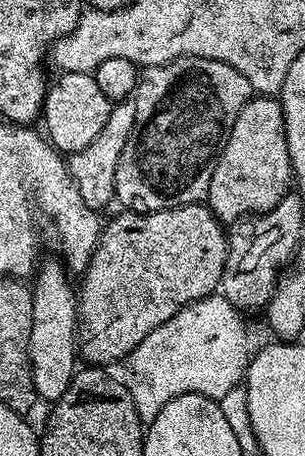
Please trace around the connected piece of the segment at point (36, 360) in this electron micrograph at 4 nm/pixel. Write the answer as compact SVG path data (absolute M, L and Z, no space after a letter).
M60 259L40 261L31 280L33 305L31 306L31 378L42 401L56 402L63 398L71 378L79 368L79 317L77 314L78 293L69 285L71 279Z

